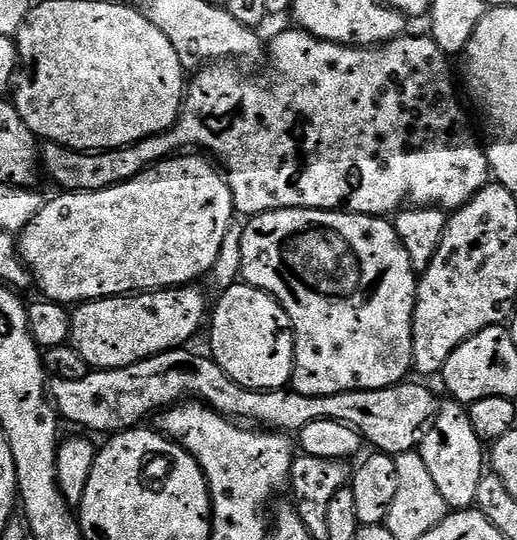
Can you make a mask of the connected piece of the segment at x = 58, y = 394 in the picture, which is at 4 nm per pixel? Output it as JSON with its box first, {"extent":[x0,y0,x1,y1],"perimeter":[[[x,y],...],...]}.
{"extent":[48,348,436,456],"perimeter":[[[179,348],[152,355],[128,368],[115,370],[91,370],[84,380],[53,379],[49,383],[48,393],[61,417],[86,430],[99,430],[102,436],[113,436],[124,430],[135,429],[149,414],[159,412],[183,401],[197,400],[217,414],[223,414],[239,424],[253,424],[275,432],[297,432],[303,430],[312,420],[336,420],[340,424],[348,424],[356,430],[367,443],[370,442],[375,451],[391,456],[397,456],[417,447],[424,431],[431,425],[436,413],[434,394],[426,386],[417,386],[411,380],[403,380],[396,386],[380,388],[379,390],[353,390],[340,392],[336,396],[300,396],[292,388],[284,390],[246,390],[240,384],[233,382],[215,362],[213,357],[205,353],[193,354],[190,348]]]}

